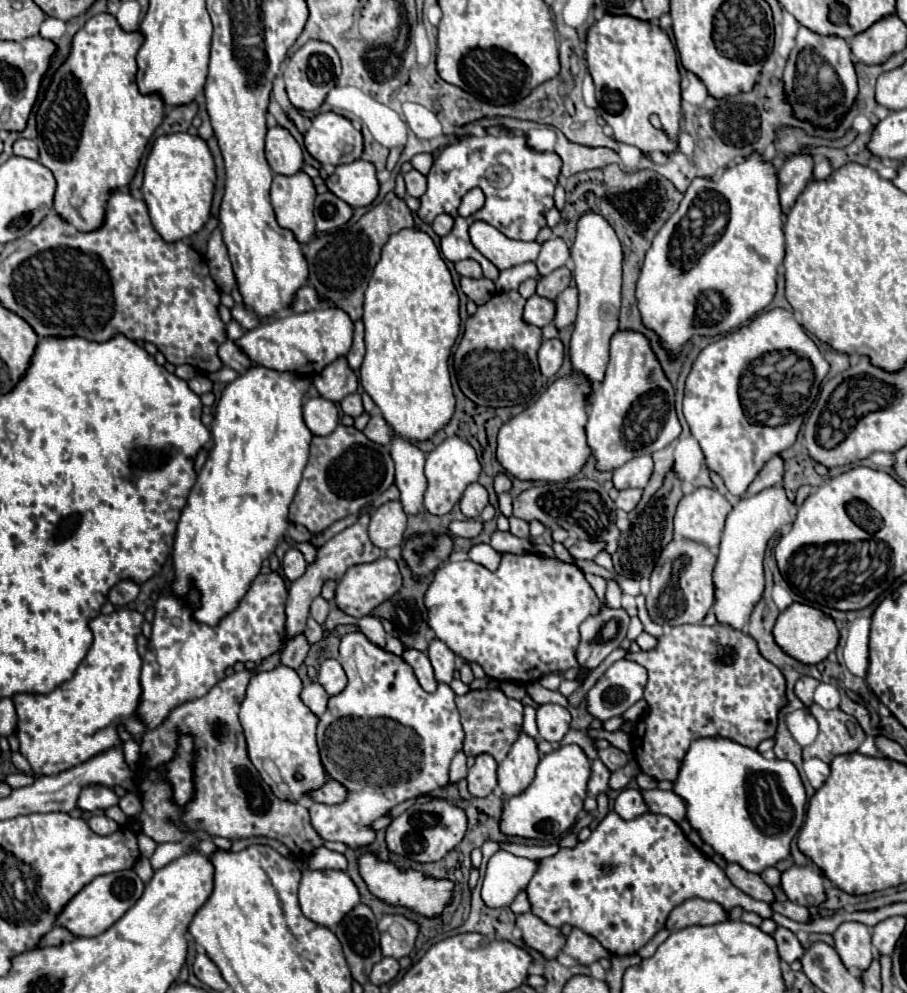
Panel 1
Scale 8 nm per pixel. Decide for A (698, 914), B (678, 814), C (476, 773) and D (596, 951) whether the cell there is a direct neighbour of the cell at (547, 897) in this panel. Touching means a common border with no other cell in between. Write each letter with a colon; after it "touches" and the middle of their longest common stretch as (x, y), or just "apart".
A: touches (691, 898)
B: touches (664, 816)
C: apart
D: touches (593, 937)

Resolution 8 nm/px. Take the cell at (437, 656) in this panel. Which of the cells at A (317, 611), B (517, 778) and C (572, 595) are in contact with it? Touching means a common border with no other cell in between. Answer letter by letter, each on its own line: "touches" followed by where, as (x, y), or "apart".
A: apart
B: apart
C: touches (447, 646)

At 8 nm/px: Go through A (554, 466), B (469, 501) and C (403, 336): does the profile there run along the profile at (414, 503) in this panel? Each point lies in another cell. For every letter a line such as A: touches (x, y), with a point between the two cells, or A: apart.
A: apart
B: apart
C: touches (402, 437)

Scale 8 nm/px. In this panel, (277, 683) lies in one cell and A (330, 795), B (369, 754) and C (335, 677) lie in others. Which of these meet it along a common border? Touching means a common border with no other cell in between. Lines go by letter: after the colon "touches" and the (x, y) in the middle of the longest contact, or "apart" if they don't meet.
A: touches (318, 789)
B: touches (319, 750)
C: apart

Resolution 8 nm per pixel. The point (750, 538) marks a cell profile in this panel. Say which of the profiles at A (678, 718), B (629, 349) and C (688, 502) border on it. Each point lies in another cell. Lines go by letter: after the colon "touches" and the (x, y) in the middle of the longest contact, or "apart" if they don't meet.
A: touches (729, 625)
B: apart
C: touches (721, 534)

